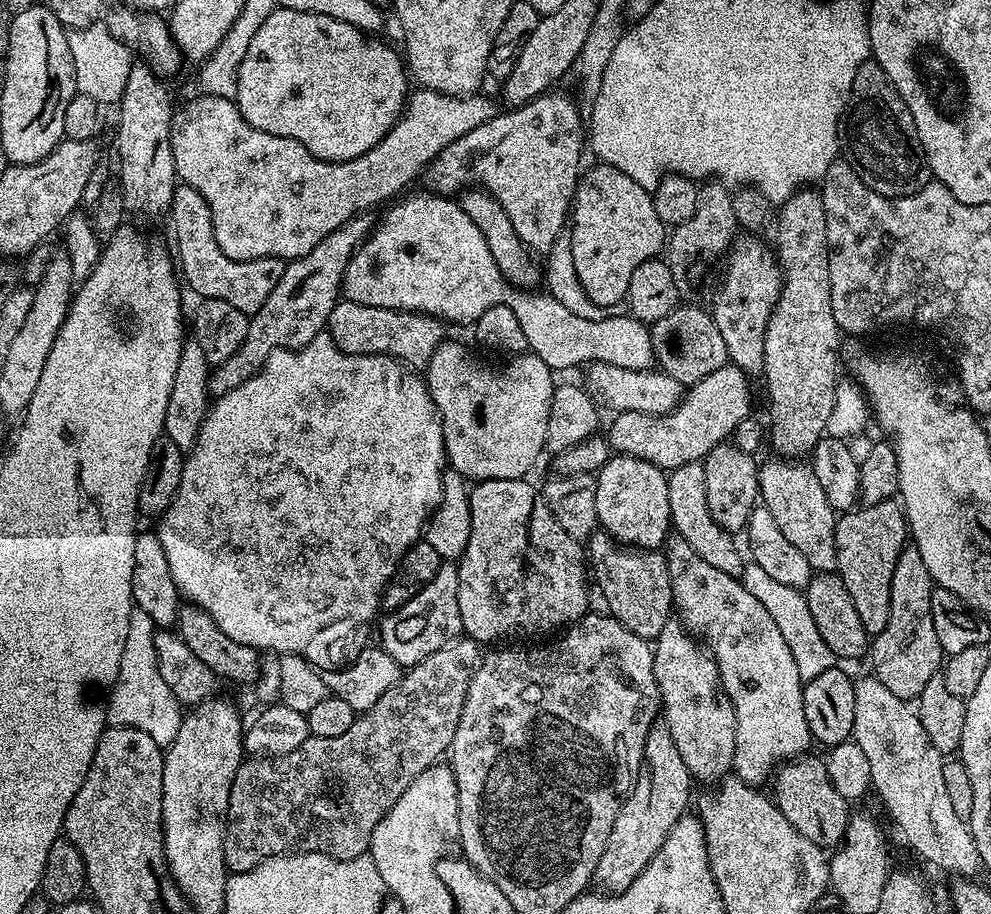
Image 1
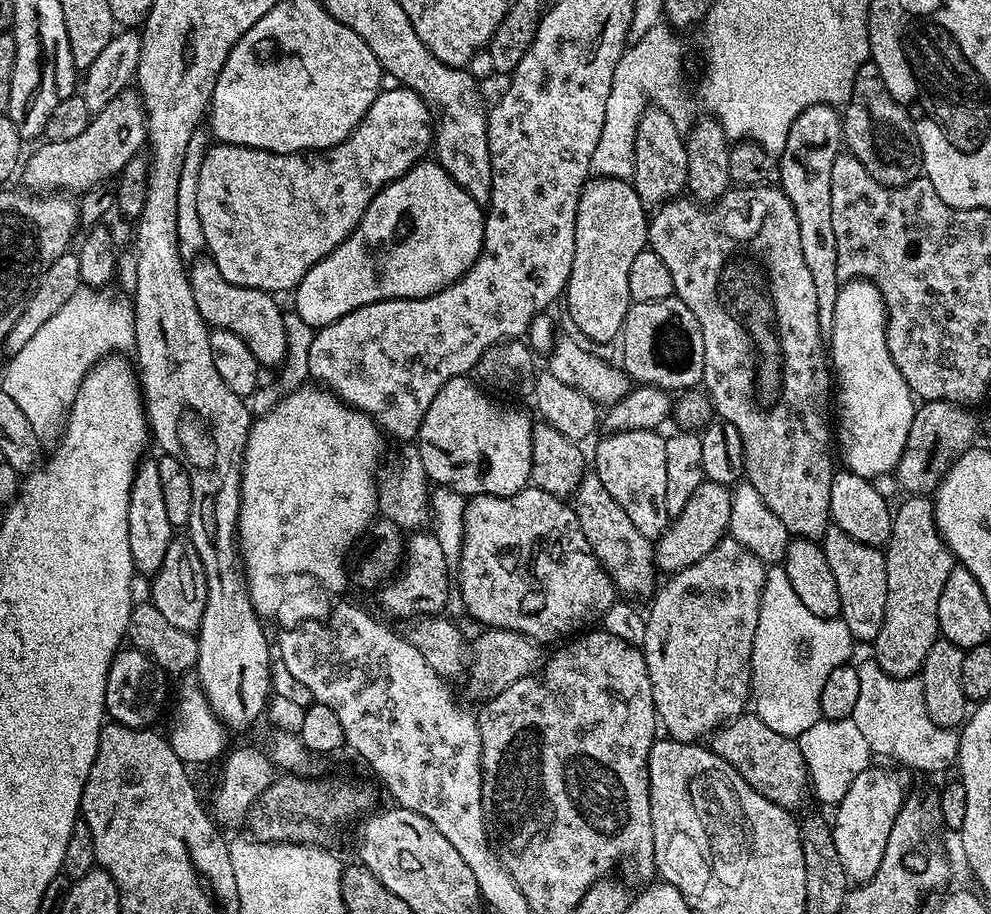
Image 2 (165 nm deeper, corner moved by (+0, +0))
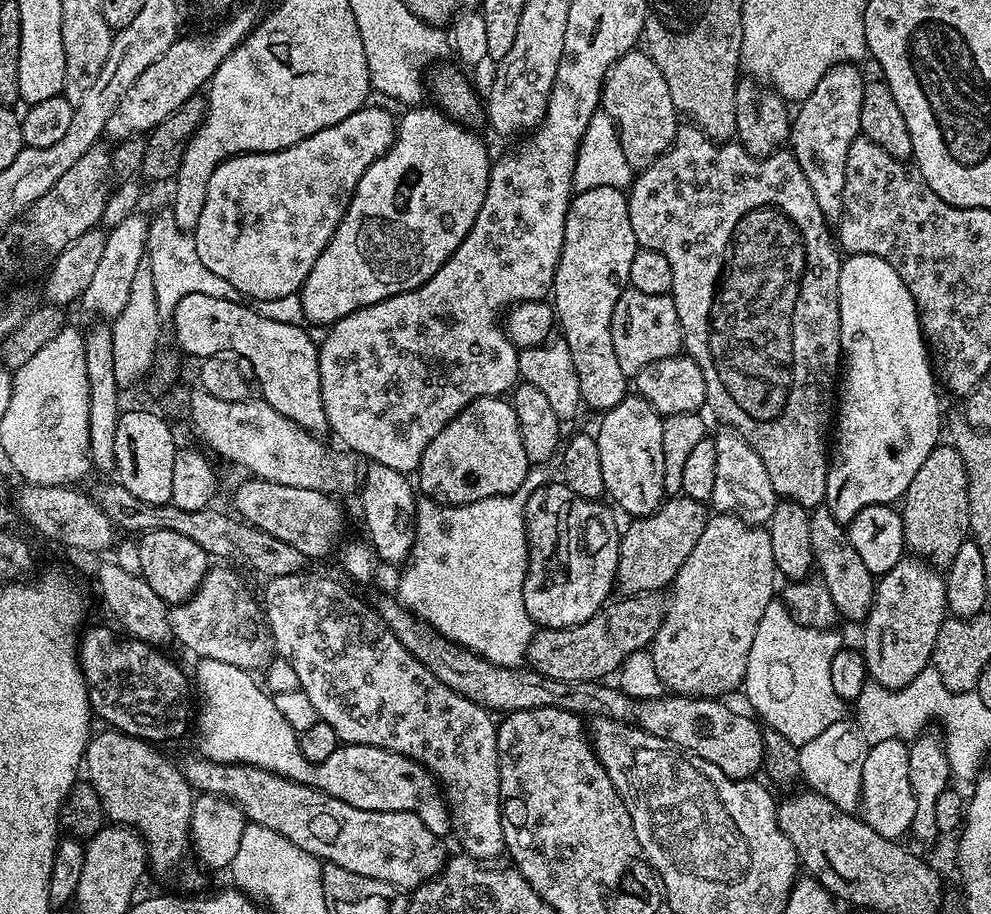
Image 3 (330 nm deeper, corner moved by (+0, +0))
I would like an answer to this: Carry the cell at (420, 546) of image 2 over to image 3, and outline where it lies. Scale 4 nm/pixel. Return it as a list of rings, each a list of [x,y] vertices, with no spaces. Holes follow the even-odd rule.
[[[369,463],[362,472],[362,483],[358,488],[358,497],[360,496],[360,508],[364,511],[364,528],[368,531],[366,537],[377,561],[388,564],[403,565],[412,555],[412,543],[416,541],[416,501],[417,493],[407,475],[398,470],[390,470],[390,466]]]

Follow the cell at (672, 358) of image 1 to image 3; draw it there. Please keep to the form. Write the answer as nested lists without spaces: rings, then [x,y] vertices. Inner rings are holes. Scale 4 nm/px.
[[[627,287],[614,306],[610,322],[610,338],[614,338],[614,354],[622,374],[635,378],[638,370],[658,358],[670,358],[681,355],[684,347],[684,331],[678,322],[678,310],[671,295],[642,294],[642,290]]]

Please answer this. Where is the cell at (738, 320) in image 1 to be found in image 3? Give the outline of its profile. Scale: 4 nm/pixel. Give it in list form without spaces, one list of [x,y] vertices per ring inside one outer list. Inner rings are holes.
[[[684,122],[677,127],[676,137],[671,146],[649,168],[639,169],[635,173],[626,195],[628,198],[628,209],[630,210],[630,226],[634,226],[634,238],[637,245],[642,248],[649,248],[650,250],[658,250],[658,254],[664,255],[666,262],[670,262],[670,274],[674,274],[674,282],[672,283],[670,295],[674,306],[678,310],[678,322],[684,331],[683,351],[691,356],[694,362],[698,362],[698,366],[702,370],[702,378],[706,378],[707,407],[709,409],[712,408],[713,414],[724,423],[721,425],[727,426],[731,431],[741,436],[754,450],[754,454],[758,454],[758,458],[762,458],[762,466],[766,466],[766,474],[770,474],[770,486],[774,486],[774,490],[780,500],[793,500],[809,510],[821,507],[825,503],[826,478],[828,477],[828,465],[830,463],[830,429],[834,424],[834,393],[838,388],[838,369],[842,364],[842,353],[840,351],[840,311],[838,310],[838,298],[840,297],[838,294],[838,274],[840,273],[840,265],[842,263],[842,252],[838,247],[837,241],[834,239],[833,229],[832,232],[828,229],[830,227],[828,217],[822,214],[822,210],[818,210],[818,202],[814,198],[814,190],[810,190],[810,182],[806,182],[806,174],[802,174],[802,166],[798,166],[798,162],[792,157],[791,151],[781,150],[779,152],[772,152],[769,156],[751,156],[739,142],[717,142],[711,140],[695,124]]]

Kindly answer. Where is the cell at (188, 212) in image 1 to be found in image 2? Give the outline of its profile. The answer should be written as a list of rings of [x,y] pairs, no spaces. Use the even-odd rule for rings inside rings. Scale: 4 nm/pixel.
[[[207,254],[193,259],[187,271],[198,314],[202,314],[209,329],[221,328],[230,330],[230,334],[238,334],[238,338],[250,346],[250,354],[254,354],[261,366],[280,366],[283,363],[287,354],[287,332],[283,326],[284,312],[276,305],[277,297],[273,293],[226,282],[226,278],[222,278],[222,270],[218,270],[212,257]]]

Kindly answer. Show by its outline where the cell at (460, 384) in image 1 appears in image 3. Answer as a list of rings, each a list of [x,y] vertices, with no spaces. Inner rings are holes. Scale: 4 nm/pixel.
[[[483,396],[467,404],[426,446],[420,455],[418,488],[437,504],[469,504],[491,496],[511,496],[522,486],[529,467],[511,403],[499,396]]]

